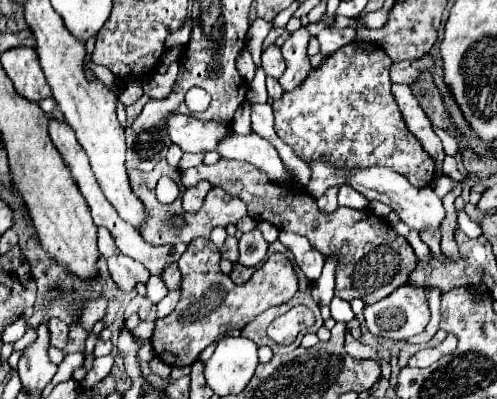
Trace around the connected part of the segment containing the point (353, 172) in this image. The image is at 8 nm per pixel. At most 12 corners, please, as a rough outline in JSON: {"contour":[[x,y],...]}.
{"contour":[[311,161],[307,191],[351,185],[387,203],[415,231],[439,229],[445,209],[387,167],[337,169]]}

